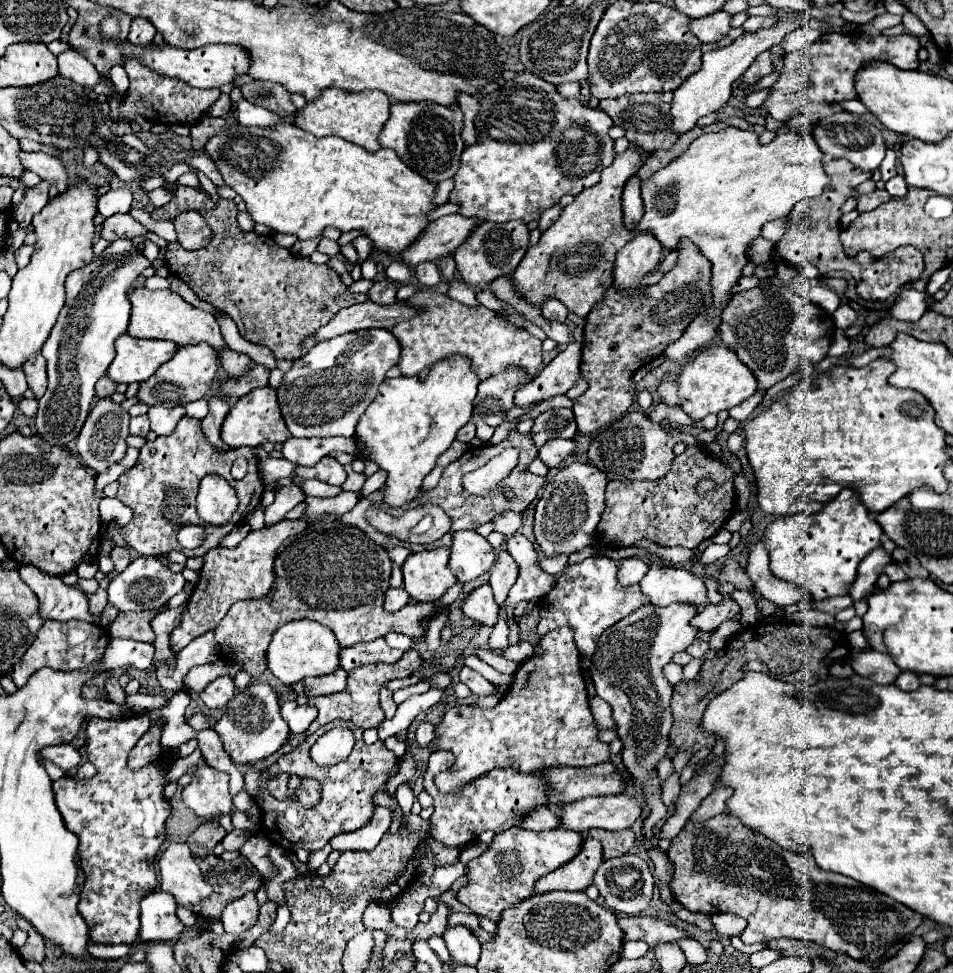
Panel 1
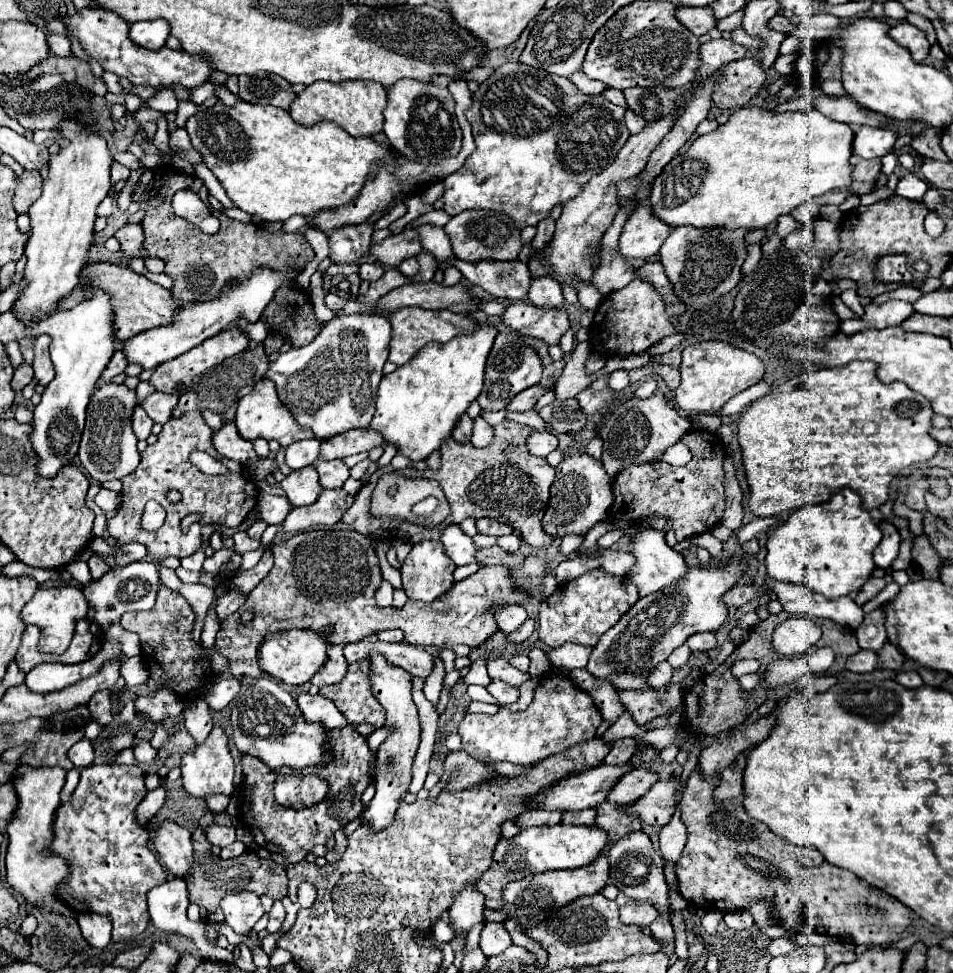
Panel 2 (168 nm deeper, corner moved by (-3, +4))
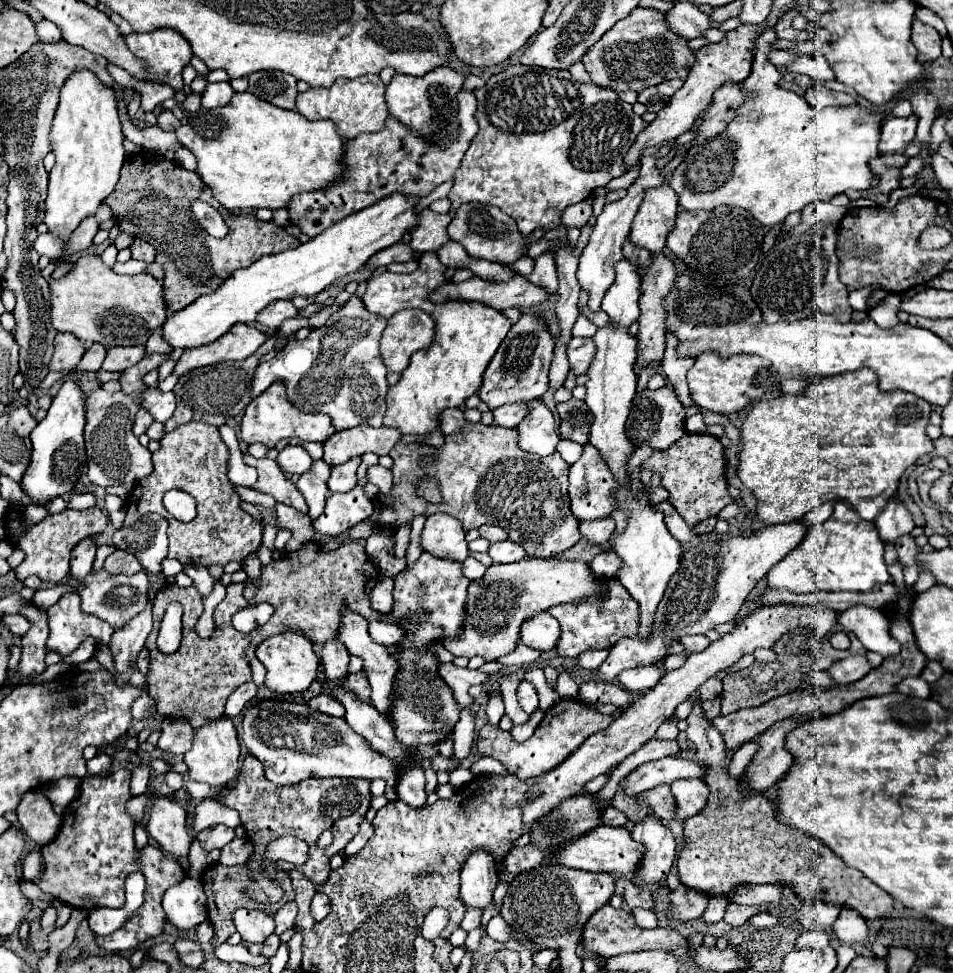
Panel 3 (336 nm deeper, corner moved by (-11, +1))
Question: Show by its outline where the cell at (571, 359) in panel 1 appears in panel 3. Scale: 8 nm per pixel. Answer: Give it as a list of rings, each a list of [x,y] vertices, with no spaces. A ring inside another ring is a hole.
[[[527,401],[505,405],[505,407],[499,407],[493,411],[495,425],[499,425],[499,427],[517,427],[527,415],[529,415]]]

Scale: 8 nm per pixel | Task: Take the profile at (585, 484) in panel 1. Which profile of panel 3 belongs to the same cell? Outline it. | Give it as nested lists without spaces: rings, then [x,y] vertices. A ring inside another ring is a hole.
[[[587,443],[583,447],[583,455],[579,457],[577,463],[569,467],[569,497],[571,497],[571,513],[579,521],[593,521],[593,519],[603,519],[609,517],[616,509],[616,502],[613,498],[613,491],[617,483],[613,479],[613,473],[609,471],[607,463],[601,459],[599,451]]]

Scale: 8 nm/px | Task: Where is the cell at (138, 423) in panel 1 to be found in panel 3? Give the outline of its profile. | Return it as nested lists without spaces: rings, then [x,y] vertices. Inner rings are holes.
[[[139,411],[137,413],[137,417],[135,417],[135,423],[133,423],[133,433],[139,437],[139,435],[143,435],[147,429],[149,429],[149,425],[153,423],[153,417],[149,415],[149,411]]]

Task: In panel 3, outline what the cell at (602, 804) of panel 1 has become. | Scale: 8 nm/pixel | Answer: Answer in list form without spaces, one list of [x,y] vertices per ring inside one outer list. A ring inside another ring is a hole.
[[[677,779],[671,784],[671,792],[675,797],[675,819],[685,821],[689,815],[695,815],[705,807],[709,797],[709,787],[703,779]]]

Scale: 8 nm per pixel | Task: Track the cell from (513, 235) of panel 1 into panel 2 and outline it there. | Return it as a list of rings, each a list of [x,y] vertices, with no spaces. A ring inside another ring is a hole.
[[[465,210],[457,216],[453,216],[443,230],[451,238],[451,246],[455,252],[455,258],[465,262],[477,262],[477,260],[517,260],[521,250],[521,236],[515,228],[513,220],[501,212],[491,210]]]

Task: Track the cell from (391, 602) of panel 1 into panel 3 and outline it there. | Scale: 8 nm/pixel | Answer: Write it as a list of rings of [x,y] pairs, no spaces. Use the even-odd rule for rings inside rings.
[[[383,577],[379,581],[377,589],[373,589],[371,603],[373,609],[379,609],[381,613],[389,613],[389,609],[393,609],[393,577]]]

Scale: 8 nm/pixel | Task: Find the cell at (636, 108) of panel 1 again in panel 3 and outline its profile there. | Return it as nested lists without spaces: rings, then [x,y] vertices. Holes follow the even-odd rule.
[[[673,79],[673,81],[669,81],[669,83],[661,83],[661,85],[649,87],[649,89],[645,89],[645,91],[639,93],[639,103],[643,103],[643,105],[647,107],[647,111],[657,113],[659,109],[663,109],[663,107],[669,103],[671,95],[673,95],[681,85],[683,85],[683,81]]]

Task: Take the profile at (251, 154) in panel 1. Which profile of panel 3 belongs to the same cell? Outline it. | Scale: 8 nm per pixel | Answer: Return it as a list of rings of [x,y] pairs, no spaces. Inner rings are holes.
[[[235,93],[227,107],[199,109],[195,117],[179,127],[177,139],[197,157],[197,175],[211,187],[213,197],[229,211],[245,211],[267,207],[287,209],[293,195],[303,191],[323,191],[335,185],[347,171],[343,155],[347,151],[347,139],[337,133],[333,121],[307,121],[297,111],[277,109],[255,95]]]

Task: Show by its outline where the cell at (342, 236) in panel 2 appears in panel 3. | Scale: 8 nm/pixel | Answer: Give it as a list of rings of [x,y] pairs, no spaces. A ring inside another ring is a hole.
[[[391,195],[385,201],[381,199],[375,205],[341,219],[341,223],[329,227],[329,231],[323,231],[321,235],[299,245],[297,249],[267,255],[247,269],[237,269],[217,291],[195,299],[181,311],[171,313],[161,327],[163,341],[167,341],[173,349],[203,347],[217,341],[237,323],[255,325],[259,311],[277,299],[317,295],[333,281],[361,269],[373,253],[401,241],[403,233],[411,231],[417,223],[415,205],[417,199],[403,199],[403,195]]]

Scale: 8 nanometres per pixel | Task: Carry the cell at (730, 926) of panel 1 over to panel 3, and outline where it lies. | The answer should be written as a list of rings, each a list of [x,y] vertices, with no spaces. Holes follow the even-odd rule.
[[[763,912],[755,915],[749,919],[749,923],[759,928],[770,927],[777,925],[777,923],[782,922],[784,919],[776,914],[770,912]]]

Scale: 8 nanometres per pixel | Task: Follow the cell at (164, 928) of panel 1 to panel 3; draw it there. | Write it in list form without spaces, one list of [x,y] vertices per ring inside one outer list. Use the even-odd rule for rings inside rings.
[[[185,877],[181,883],[169,887],[163,895],[163,911],[171,925],[189,931],[207,919],[205,893],[201,881]]]

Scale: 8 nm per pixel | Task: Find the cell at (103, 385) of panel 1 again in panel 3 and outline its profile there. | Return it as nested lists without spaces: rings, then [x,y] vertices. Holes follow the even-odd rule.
[[[113,347],[107,351],[107,357],[103,361],[103,371],[125,371],[139,363],[145,357],[145,347]]]

